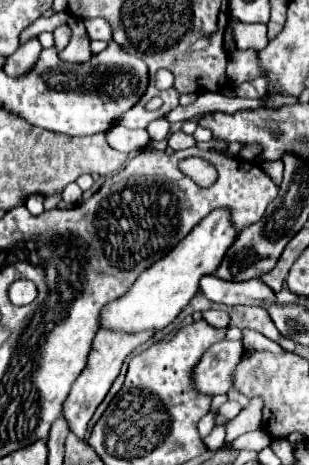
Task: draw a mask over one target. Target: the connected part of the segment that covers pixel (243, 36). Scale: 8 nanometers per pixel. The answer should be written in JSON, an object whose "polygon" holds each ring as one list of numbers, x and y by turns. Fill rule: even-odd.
{"polygon":[[240,22,234,28,234,38,236,38,236,46,240,50,260,52,262,48,268,46,268,36,266,36,262,24,242,24]]}

